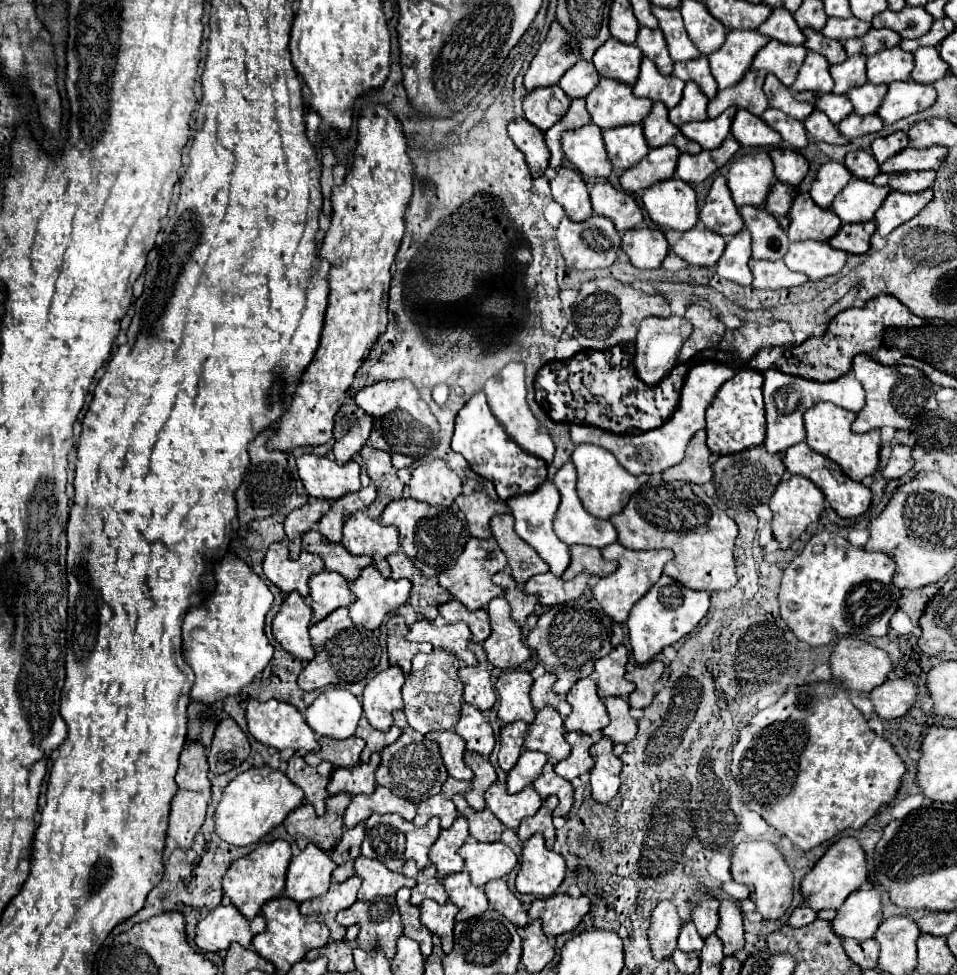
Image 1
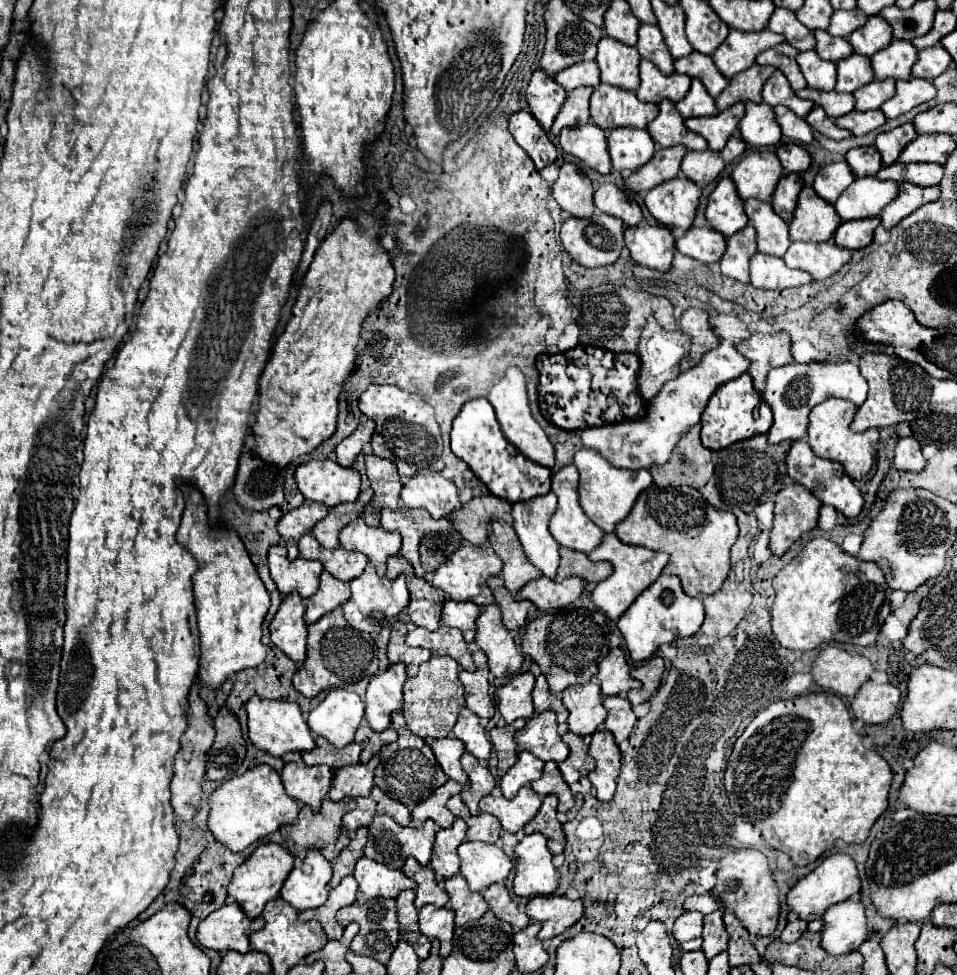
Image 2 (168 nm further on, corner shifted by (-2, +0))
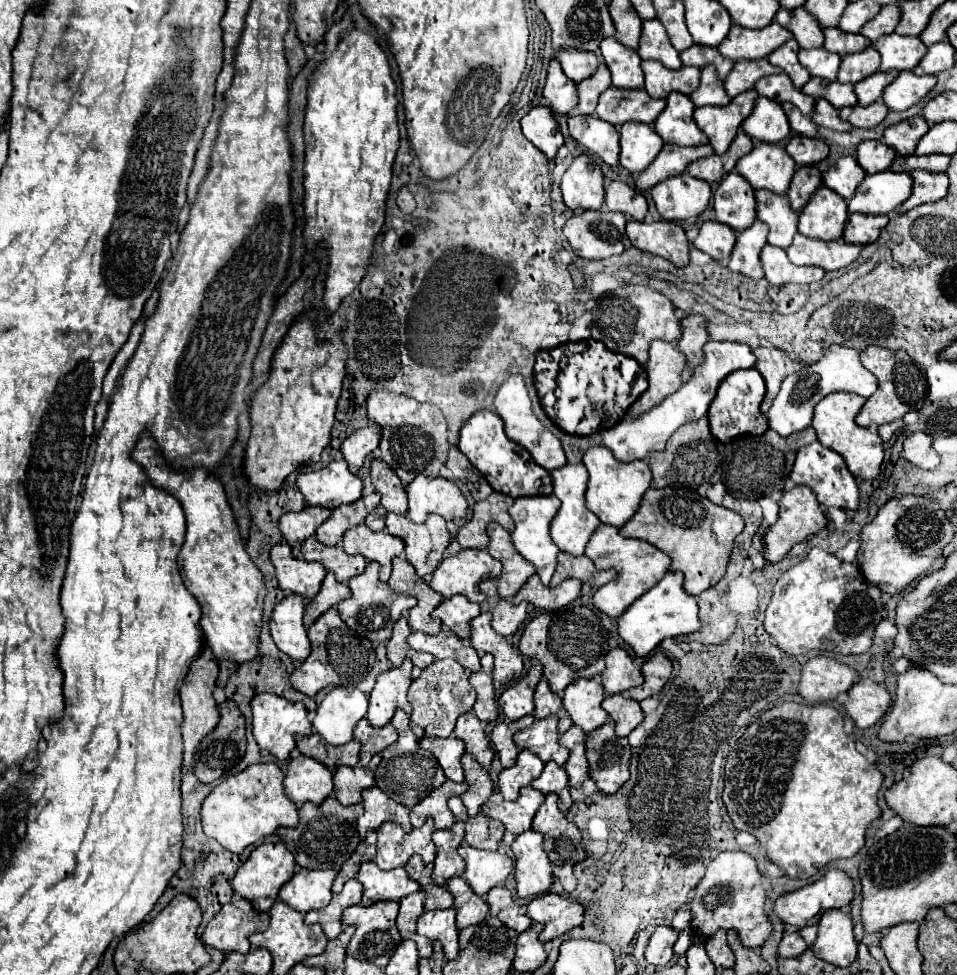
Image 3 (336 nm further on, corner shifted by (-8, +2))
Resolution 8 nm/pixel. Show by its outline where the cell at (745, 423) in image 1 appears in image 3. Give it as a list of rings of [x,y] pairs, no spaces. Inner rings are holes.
[[[754,368],[732,372],[730,376],[726,376],[708,410],[712,436],[720,442],[730,442],[732,438],[742,434],[756,434],[756,436],[764,434],[768,430],[768,418],[760,412],[760,402],[764,398],[764,392],[766,392],[764,380],[760,372]]]

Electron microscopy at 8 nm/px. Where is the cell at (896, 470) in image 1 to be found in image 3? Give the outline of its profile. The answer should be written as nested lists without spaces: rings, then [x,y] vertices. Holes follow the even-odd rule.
[[[914,432],[904,440],[904,452],[902,456],[924,470],[934,470],[940,462],[936,450],[932,448],[932,438],[924,432]]]

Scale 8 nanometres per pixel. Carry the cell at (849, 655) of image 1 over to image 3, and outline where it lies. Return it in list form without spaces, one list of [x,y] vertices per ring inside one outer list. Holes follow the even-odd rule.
[[[814,656],[802,666],[800,696],[804,696],[808,704],[836,700],[840,694],[846,694],[856,680],[860,680],[856,668],[830,656]]]

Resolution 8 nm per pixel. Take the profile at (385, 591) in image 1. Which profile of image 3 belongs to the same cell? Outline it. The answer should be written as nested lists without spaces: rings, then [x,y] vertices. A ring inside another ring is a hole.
[[[368,562],[364,574],[360,574],[360,576],[356,576],[348,582],[350,590],[352,590],[352,596],[338,604],[338,612],[346,620],[346,624],[352,630],[360,632],[362,636],[368,636],[372,642],[388,640],[392,636],[392,626],[400,618],[400,614],[404,610],[410,610],[416,604],[416,600],[412,596],[398,594],[388,584],[380,582],[378,580],[378,566],[380,564],[376,564],[376,562]]]

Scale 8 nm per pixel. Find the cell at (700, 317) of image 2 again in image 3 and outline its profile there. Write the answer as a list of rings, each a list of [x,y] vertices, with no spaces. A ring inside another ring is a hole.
[[[690,314],[682,318],[682,338],[678,342],[680,352],[686,354],[688,364],[682,372],[682,380],[686,382],[694,368],[704,362],[704,344],[710,340],[706,330],[706,318],[702,314]]]

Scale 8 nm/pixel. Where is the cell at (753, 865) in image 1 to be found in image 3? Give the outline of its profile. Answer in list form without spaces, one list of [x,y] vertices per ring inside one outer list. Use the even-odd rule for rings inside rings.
[[[722,852],[706,868],[704,878],[696,886],[696,896],[690,902],[692,930],[698,936],[712,936],[716,928],[736,928],[740,940],[748,948],[762,946],[772,936],[772,922],[764,912],[766,890],[758,862],[748,852]]]

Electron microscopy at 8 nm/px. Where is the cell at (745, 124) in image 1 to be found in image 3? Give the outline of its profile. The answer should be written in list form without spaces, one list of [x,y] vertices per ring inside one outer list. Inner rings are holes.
[[[760,96],[752,114],[742,122],[742,130],[760,142],[780,142],[790,136],[790,126],[784,110],[774,100]]]

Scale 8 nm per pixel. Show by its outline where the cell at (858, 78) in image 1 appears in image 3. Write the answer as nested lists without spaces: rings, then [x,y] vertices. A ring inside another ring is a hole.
[[[868,46],[864,52],[848,54],[842,58],[838,82],[856,84],[856,82],[864,80],[866,76],[872,76],[878,70],[880,70],[880,54],[872,46]]]

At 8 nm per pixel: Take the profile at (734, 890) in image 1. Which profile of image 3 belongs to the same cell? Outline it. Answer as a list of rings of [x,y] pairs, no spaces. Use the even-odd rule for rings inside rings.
[[[692,928],[682,930],[680,936],[678,936],[678,940],[676,940],[676,944],[674,944],[674,952],[676,952],[678,956],[684,956],[686,950],[690,948],[690,944],[692,944],[692,938],[694,938],[694,930],[692,930]]]

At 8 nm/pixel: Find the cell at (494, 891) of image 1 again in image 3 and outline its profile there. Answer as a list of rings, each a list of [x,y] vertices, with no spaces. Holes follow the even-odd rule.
[[[506,886],[492,888],[492,892],[488,892],[486,902],[490,906],[490,912],[494,916],[498,916],[508,928],[514,928],[516,932],[524,932],[528,926],[532,926],[532,920],[514,902],[514,898]]]

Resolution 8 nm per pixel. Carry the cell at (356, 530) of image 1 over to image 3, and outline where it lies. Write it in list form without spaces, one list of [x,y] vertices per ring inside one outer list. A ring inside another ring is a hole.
[[[358,524],[344,532],[342,548],[346,554],[362,554],[380,564],[380,580],[388,582],[392,558],[404,554],[404,542],[388,532],[372,532],[366,524]]]

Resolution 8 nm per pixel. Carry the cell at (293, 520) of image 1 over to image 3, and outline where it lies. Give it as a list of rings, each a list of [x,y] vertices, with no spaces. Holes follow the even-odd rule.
[[[306,506],[300,512],[286,512],[280,516],[280,532],[292,546],[292,552],[300,552],[306,538],[314,536],[316,528],[330,518],[330,510],[322,506]]]

